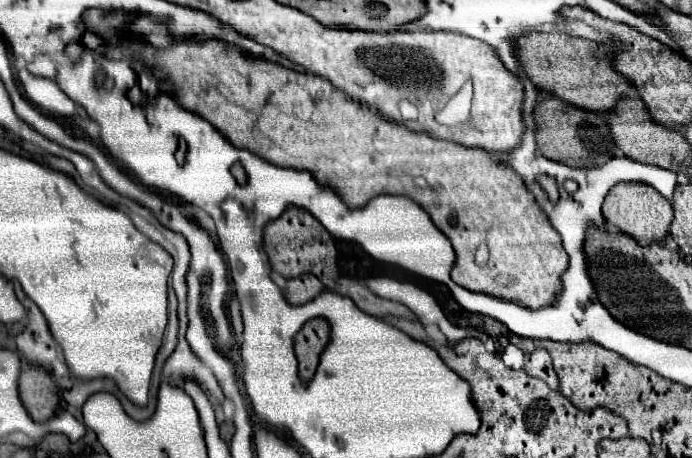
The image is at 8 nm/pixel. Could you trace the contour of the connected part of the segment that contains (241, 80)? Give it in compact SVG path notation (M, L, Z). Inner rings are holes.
M86 11L84 21L98 33L110 47L130 47L134 49L150 67L158 67L168 75L174 85L174 95L178 103L206 119L220 131L234 147L248 149L266 161L278 167L290 169L304 169L314 173L318 183L324 183L350 205L350 207L364 207L370 199L388 193L388 195L404 195L424 207L430 219L440 227L440 231L450 239L456 263L452 269L452 281L460 287L466 287L476 293L496 295L498 299L516 301L532 311L552 305L558 293L562 291L562 273L568 267L568 253L562 247L560 235L550 227L546 213L538 207L534 195L526 189L522 177L514 173L500 157L484 151L472 149L450 141L440 141L430 137L428 133L414 133L404 125L384 119L380 113L372 113L362 105L354 103L348 95L334 89L324 77L296 73L284 69L276 63L268 63L264 59L250 59L236 47L224 45L220 41L204 41L204 43L174 43L166 49L154 49L150 45L122 39L120 27L130 21L128 15L122 13L102 13L102 11ZM416 177L424 177L430 189L422 189L416 185ZM480 245L486 245L490 251L490 259L486 267L478 267L474 263L474 253ZM506 273L512 275L514 289L500 287L494 283L494 277Z

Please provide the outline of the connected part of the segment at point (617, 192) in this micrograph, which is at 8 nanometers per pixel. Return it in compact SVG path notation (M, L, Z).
M618 183L608 193L602 211L606 221L610 221L616 229L630 235L644 247L650 243L662 243L670 235L670 223L674 217L670 201L662 199L662 195L652 187L646 187L640 183Z

